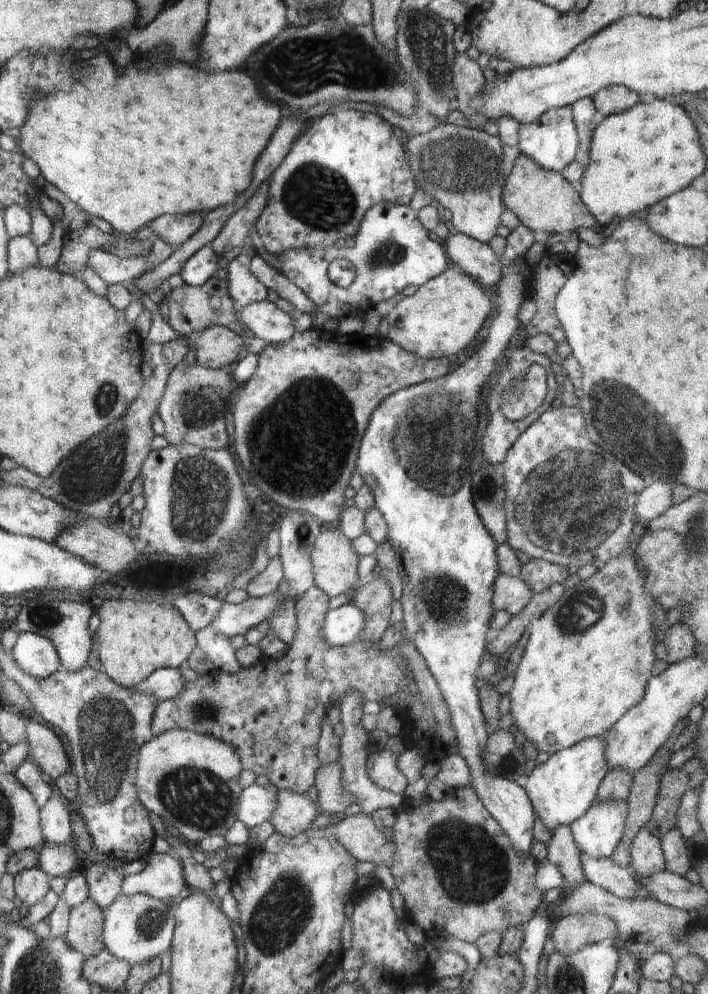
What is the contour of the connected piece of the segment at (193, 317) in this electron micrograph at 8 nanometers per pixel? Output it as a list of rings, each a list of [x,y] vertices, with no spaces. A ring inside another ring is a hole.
[[[213,275],[202,286],[190,286],[183,283],[182,286],[172,288],[171,293],[164,300],[168,303],[168,324],[178,334],[196,336],[209,326],[220,325],[236,332],[238,336],[247,337],[249,340],[249,335],[240,326],[238,313],[235,310],[233,298],[228,292],[226,279],[220,279]]]

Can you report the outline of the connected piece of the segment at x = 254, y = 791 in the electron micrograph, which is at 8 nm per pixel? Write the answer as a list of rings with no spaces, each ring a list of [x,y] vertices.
[[[253,783],[238,798],[238,820],[248,829],[270,820],[274,810],[278,808],[278,788],[270,783],[266,786]]]

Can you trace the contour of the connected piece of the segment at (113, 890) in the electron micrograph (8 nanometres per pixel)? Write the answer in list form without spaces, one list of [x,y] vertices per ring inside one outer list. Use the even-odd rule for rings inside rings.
[[[103,862],[93,863],[87,869],[82,869],[88,882],[89,898],[94,900],[100,909],[106,910],[114,899],[121,894],[122,881],[125,876]]]

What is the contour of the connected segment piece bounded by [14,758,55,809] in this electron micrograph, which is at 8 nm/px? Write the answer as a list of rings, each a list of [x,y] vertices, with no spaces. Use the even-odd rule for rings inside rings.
[[[30,758],[24,760],[14,774],[22,786],[33,794],[40,809],[52,798],[55,788]]]

